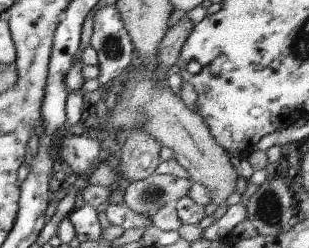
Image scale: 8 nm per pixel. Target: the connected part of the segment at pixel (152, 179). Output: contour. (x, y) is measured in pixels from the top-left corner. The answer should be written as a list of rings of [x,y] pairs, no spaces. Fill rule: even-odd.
[[[152,172],[148,177],[123,186],[123,203],[130,211],[146,214],[152,219],[161,206],[172,205],[177,199],[186,196],[190,185],[189,179]]]

